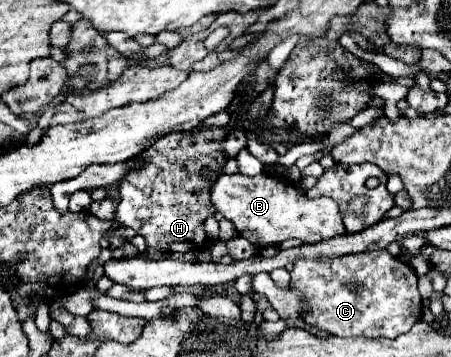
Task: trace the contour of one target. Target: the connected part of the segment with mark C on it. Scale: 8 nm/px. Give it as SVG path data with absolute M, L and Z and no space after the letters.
M386 249L372 253L352 253L344 257L320 257L320 259L298 259L294 263L294 275L290 287L298 289L308 303L310 311L304 313L304 323L318 327L326 333L340 337L388 337L396 339L408 333L414 323L422 319L422 297L418 293L418 277L414 269L392 257Z

